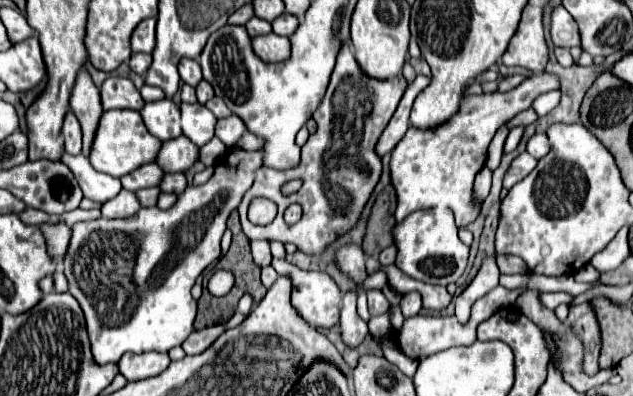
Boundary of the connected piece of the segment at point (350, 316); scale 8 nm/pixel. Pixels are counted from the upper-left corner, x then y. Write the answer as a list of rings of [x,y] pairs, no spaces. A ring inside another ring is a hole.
[[[354,289],[344,293],[344,297],[342,297],[340,329],[342,329],[342,341],[350,347],[360,345],[364,341],[364,337],[368,335],[366,321],[362,321],[356,313],[356,299],[358,299],[358,293]]]

